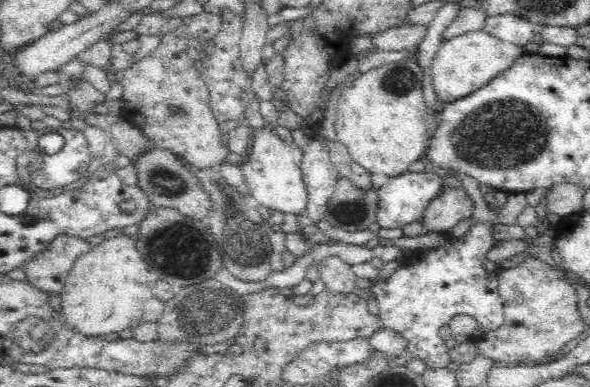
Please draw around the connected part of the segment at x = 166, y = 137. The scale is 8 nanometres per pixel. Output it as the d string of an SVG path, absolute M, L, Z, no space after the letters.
M203 17L201 19L185 19L183 27L154 41L157 44L157 49L154 49L150 55L135 65L117 72L115 76L116 81L123 86L120 98L122 105L120 116L141 130L141 133L148 137L151 144L176 153L198 171L220 166L225 162L230 151L228 144L223 144L221 140L220 123L212 113L207 84L201 79L198 67L187 52L189 48L187 41L191 41L191 39L187 39L185 35L190 36L195 33L195 35L199 35L199 39L207 39L209 35L217 35L219 27L221 27L221 17L217 17L217 19L203 19Z

